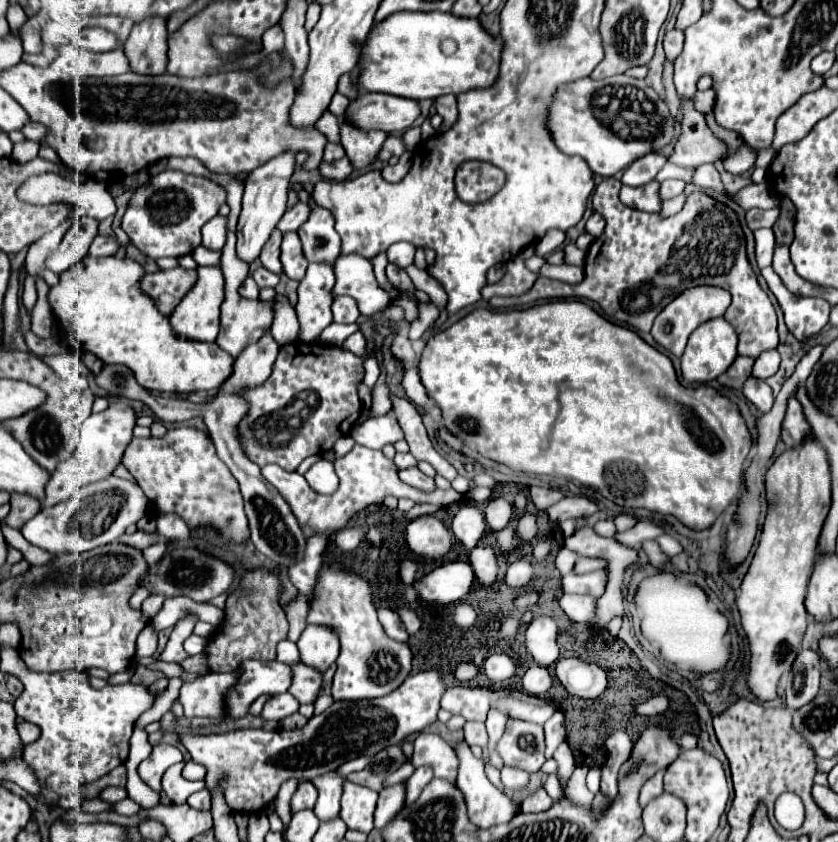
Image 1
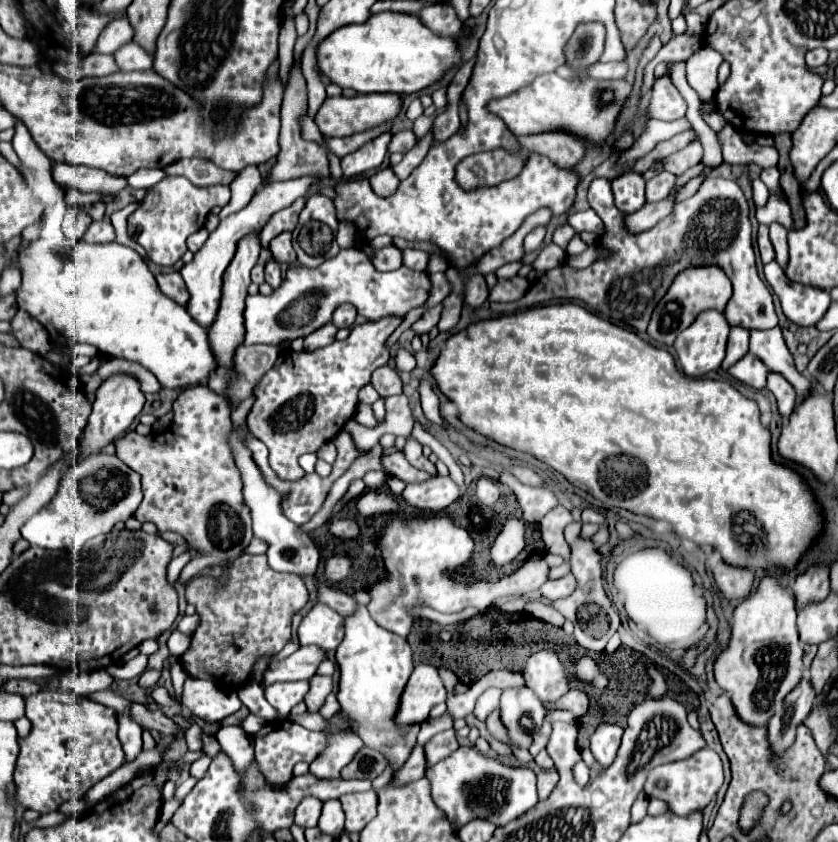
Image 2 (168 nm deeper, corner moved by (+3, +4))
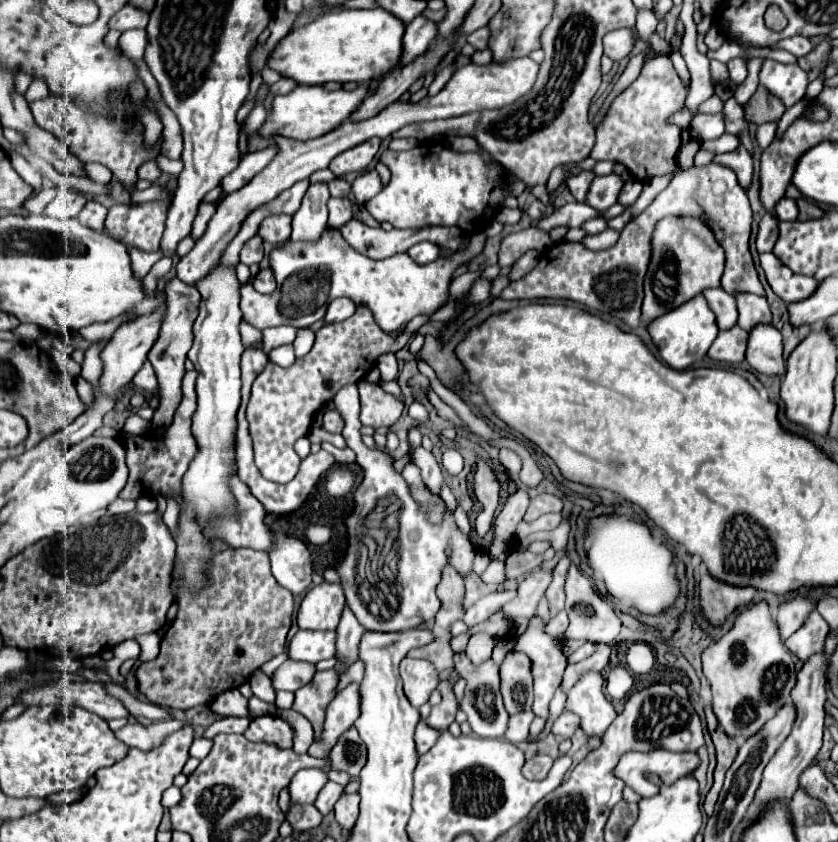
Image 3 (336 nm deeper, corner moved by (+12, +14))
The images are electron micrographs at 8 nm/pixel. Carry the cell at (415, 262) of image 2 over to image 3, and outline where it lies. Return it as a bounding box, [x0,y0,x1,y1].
[408,242,440,264]

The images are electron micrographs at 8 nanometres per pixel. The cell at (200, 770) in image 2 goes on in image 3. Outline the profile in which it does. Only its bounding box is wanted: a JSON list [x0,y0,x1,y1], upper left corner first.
[190,738,212,760]

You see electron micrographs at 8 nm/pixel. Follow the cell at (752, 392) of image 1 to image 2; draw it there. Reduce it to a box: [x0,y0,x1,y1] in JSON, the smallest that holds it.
[727,354,767,390]

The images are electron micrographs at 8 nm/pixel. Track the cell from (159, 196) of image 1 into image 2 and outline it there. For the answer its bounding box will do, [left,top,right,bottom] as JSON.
[127,176,231,268]

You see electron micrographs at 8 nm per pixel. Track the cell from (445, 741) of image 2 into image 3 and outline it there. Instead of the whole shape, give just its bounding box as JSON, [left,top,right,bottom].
[426,682,456,730]

